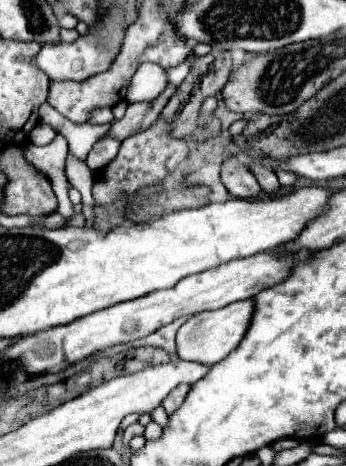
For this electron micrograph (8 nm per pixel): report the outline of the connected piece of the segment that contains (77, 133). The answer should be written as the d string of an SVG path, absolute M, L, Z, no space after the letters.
M43 103L39 107L39 117L55 131L61 131L61 135L67 139L69 153L81 161L86 161L93 143L101 139L111 127L111 125L91 125L91 123L75 125L69 119L61 117L49 103Z

